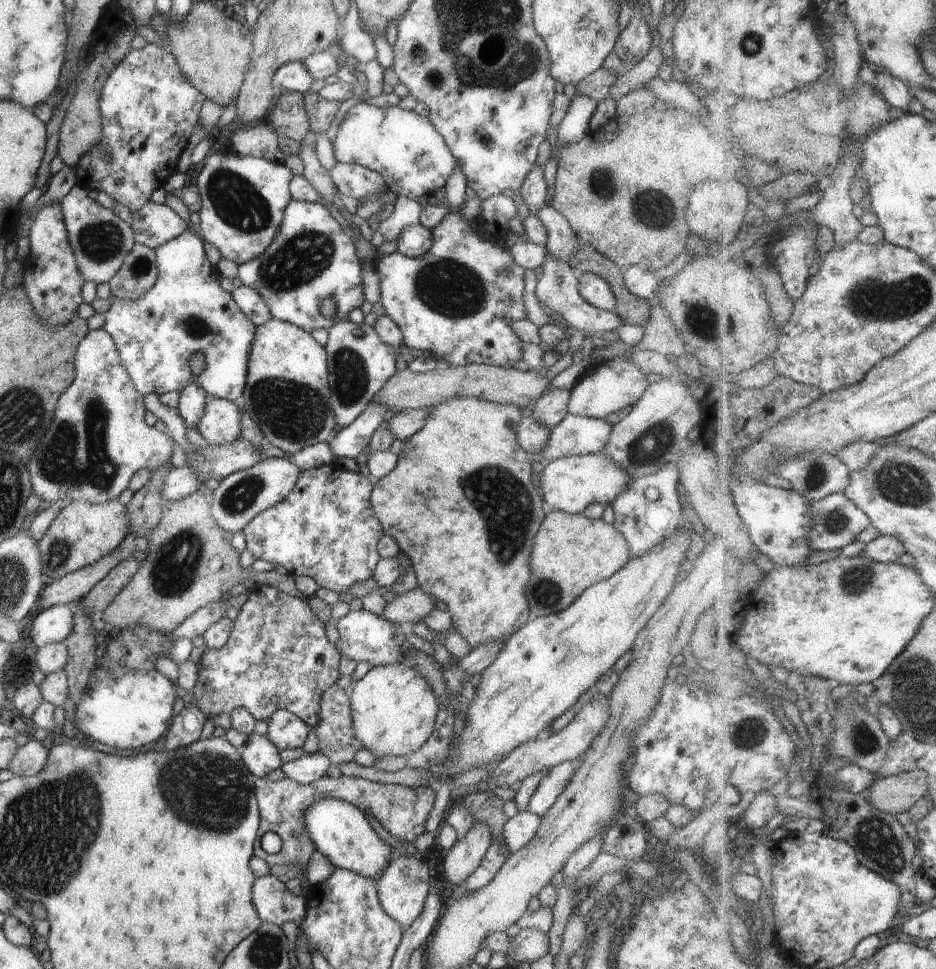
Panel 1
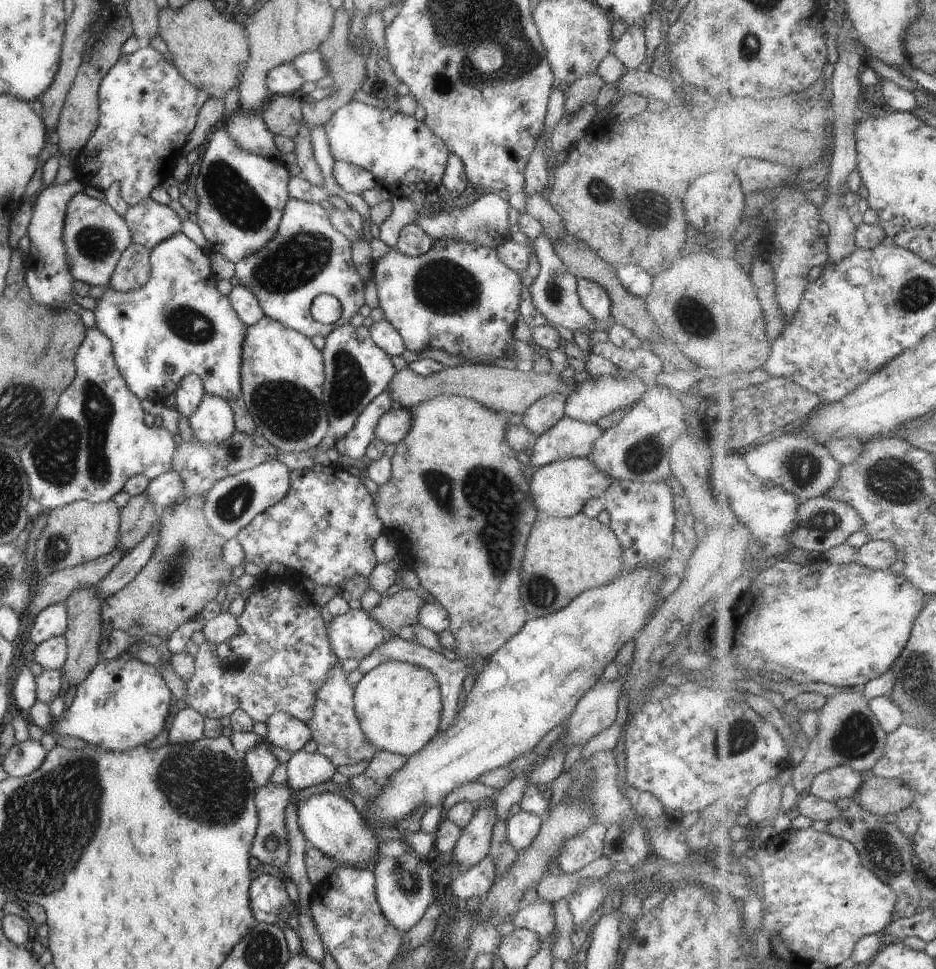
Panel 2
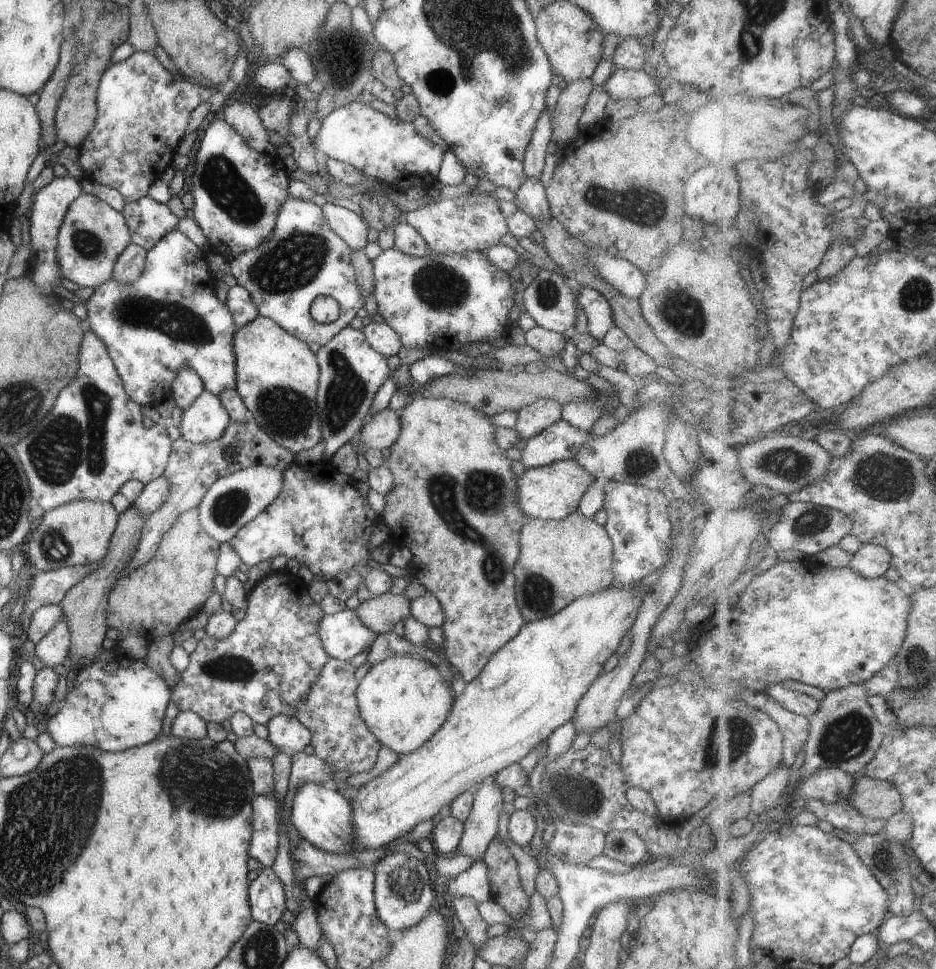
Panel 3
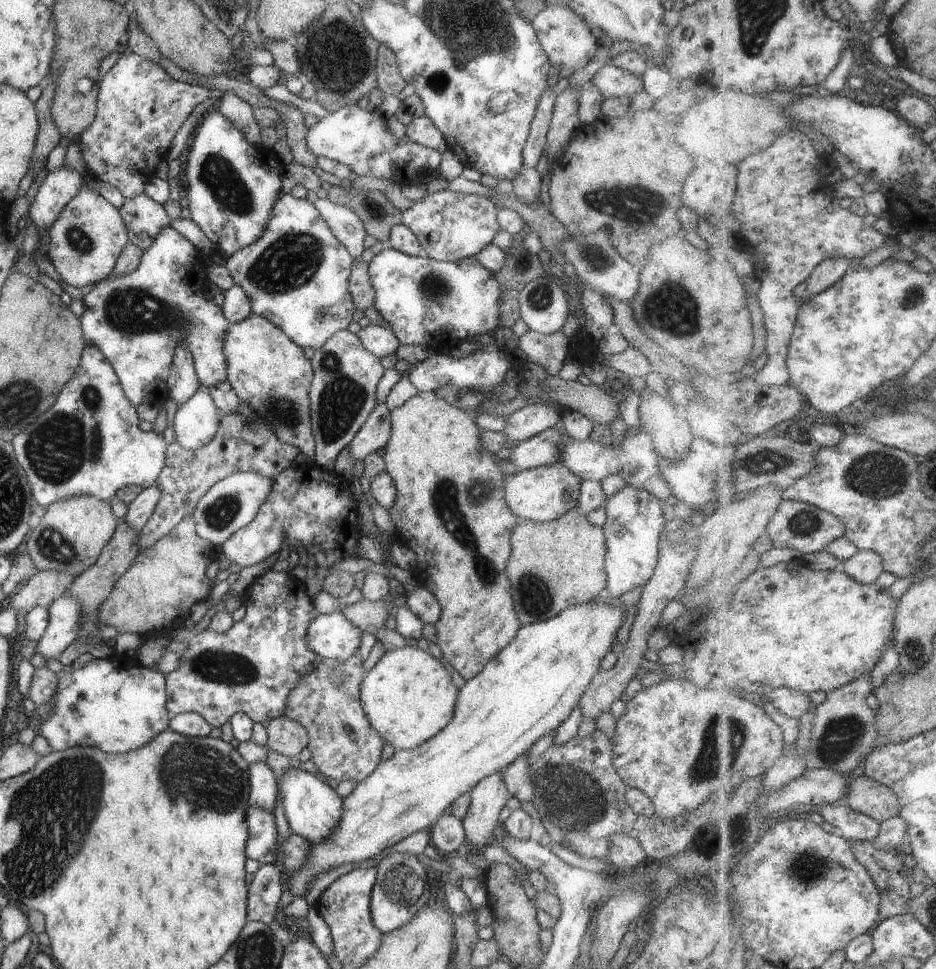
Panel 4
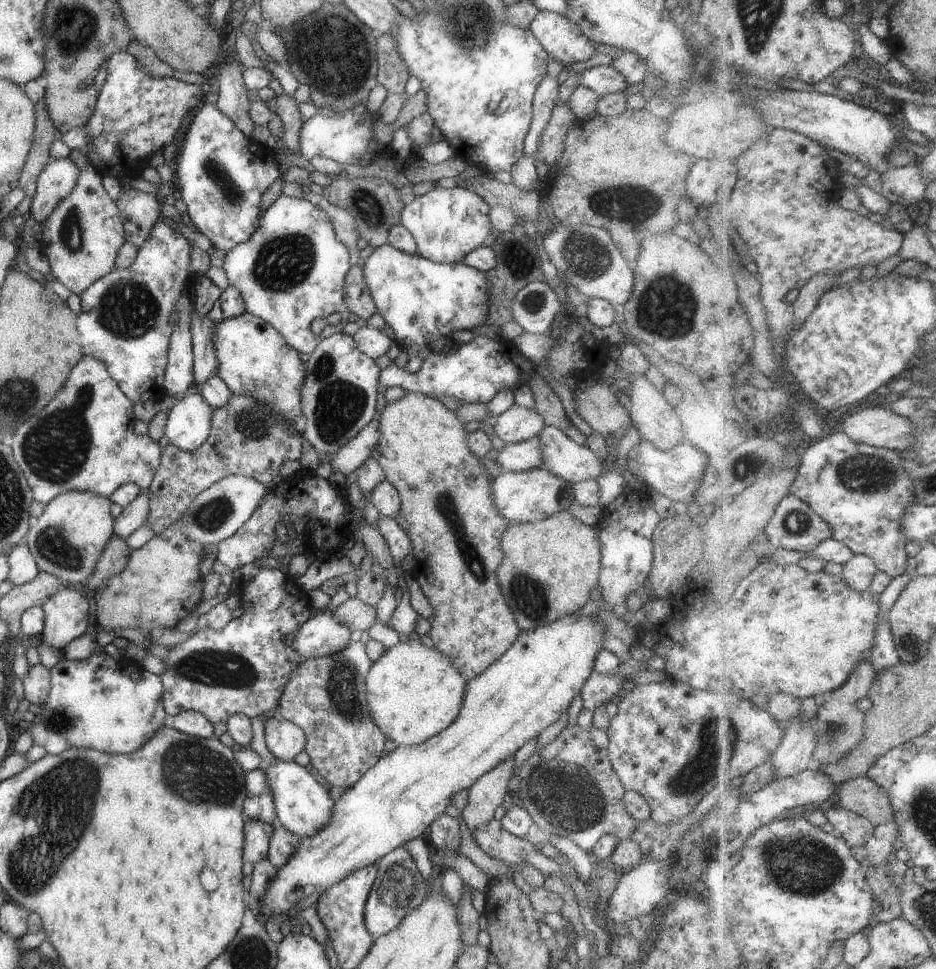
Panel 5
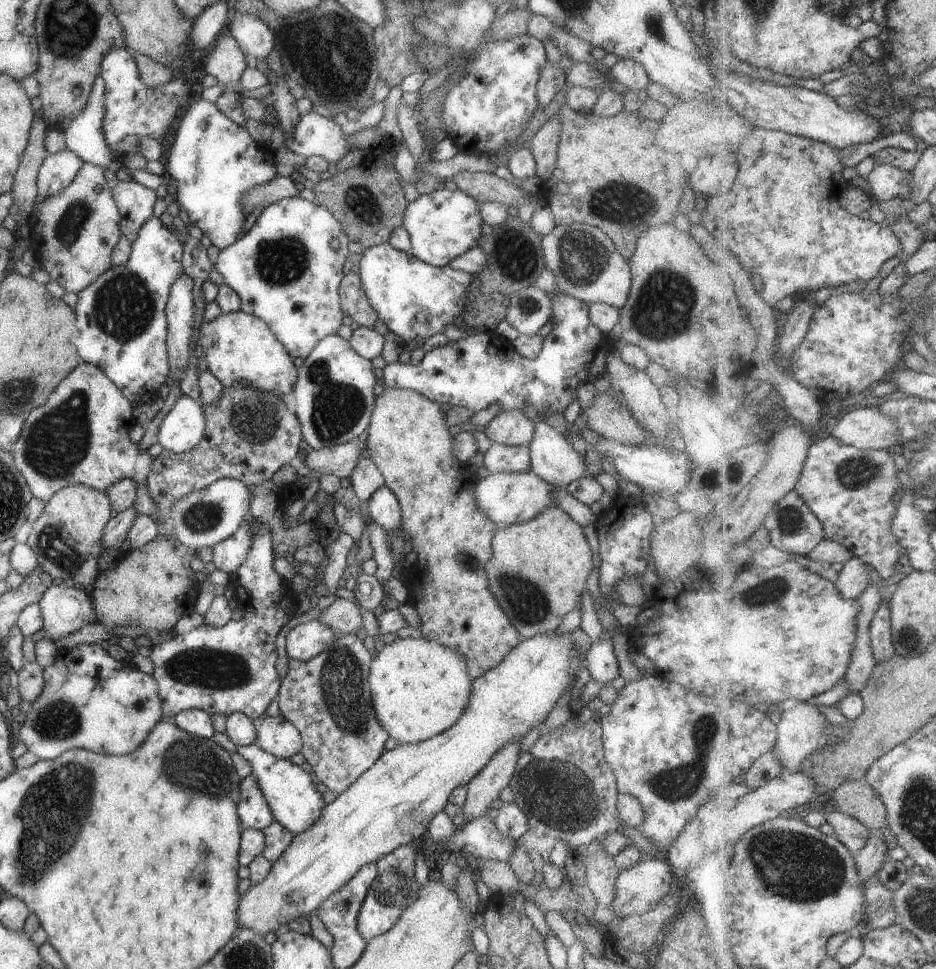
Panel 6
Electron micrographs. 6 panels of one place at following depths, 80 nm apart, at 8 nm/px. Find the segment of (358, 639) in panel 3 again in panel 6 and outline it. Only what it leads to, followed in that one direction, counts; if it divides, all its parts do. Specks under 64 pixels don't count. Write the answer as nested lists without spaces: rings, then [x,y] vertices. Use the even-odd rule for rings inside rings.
[[[319,619],[297,624],[285,637],[288,658],[306,661],[326,649],[339,634]]]

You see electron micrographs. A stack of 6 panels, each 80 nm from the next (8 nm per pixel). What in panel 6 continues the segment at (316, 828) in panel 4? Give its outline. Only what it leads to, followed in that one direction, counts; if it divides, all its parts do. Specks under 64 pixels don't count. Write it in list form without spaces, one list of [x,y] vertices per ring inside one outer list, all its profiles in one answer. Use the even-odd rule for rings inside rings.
[[[255,744],[238,747],[236,752],[242,759],[249,761],[252,770],[250,773],[254,776],[263,800],[267,803],[274,820],[283,828],[297,834],[308,829],[318,819],[326,804],[315,789],[309,770],[305,766],[295,765],[289,759],[275,758]]]

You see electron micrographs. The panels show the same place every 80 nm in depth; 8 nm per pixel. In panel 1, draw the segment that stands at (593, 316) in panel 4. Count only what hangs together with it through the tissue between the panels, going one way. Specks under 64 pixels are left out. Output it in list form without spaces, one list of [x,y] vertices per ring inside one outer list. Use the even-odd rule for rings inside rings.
[[[579,272],[577,278],[579,294],[589,304],[606,311],[614,310],[616,302],[606,280],[591,272]]]

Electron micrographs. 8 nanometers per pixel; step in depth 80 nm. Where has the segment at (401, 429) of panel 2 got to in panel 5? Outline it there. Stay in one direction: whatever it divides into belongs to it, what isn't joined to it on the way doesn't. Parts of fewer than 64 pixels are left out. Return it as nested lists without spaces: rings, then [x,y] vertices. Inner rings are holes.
[[[377,392],[375,399],[374,417],[335,454],[332,454],[330,458],[332,472],[341,472],[346,476],[349,472],[355,471],[376,448],[380,437],[378,415],[386,406],[386,402],[383,393]]]

